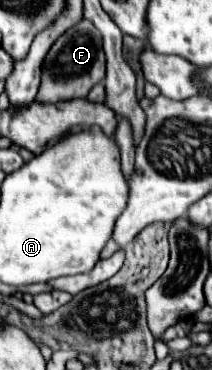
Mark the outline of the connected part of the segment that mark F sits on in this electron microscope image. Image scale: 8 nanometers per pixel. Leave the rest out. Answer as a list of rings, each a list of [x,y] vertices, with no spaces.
[[[80,20],[76,26],[66,30],[56,40],[56,44],[48,50],[48,54],[42,62],[42,82],[40,82],[40,90],[36,94],[36,102],[58,104],[64,100],[86,98],[86,96],[90,102],[104,102],[106,90],[104,90],[104,84],[98,84],[104,80],[104,66],[106,66],[104,50],[102,50],[102,38],[100,38],[98,30],[92,26],[92,22]]]

